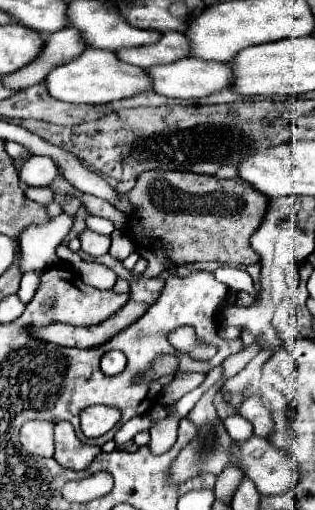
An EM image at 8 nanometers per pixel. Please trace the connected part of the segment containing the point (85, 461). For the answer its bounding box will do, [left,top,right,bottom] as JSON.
[55,422,101,470]

